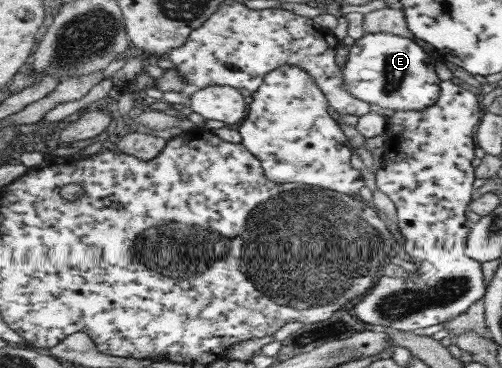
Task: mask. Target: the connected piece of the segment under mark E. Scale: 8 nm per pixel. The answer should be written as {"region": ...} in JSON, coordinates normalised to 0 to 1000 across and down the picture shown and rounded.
{"region":[[[773,87],[727,90],[693,130],[681,217],[699,261],[741,283],[747,302],[843,299],[873,269],[876,217],[863,182],[865,166],[823,109]]]}

